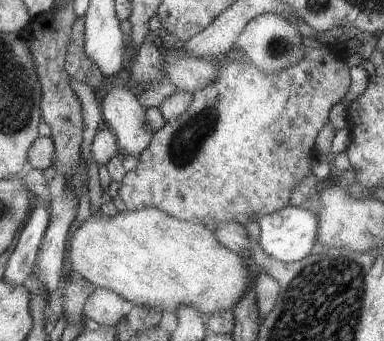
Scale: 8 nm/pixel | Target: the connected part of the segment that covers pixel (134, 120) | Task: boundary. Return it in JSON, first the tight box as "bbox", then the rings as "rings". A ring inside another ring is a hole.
{"bbox":[99,88,153,157],"rings":[[[122,88],[108,92],[99,112],[101,124],[114,133],[119,149],[136,157],[148,146],[153,132],[145,127],[145,109],[133,92]]]}

